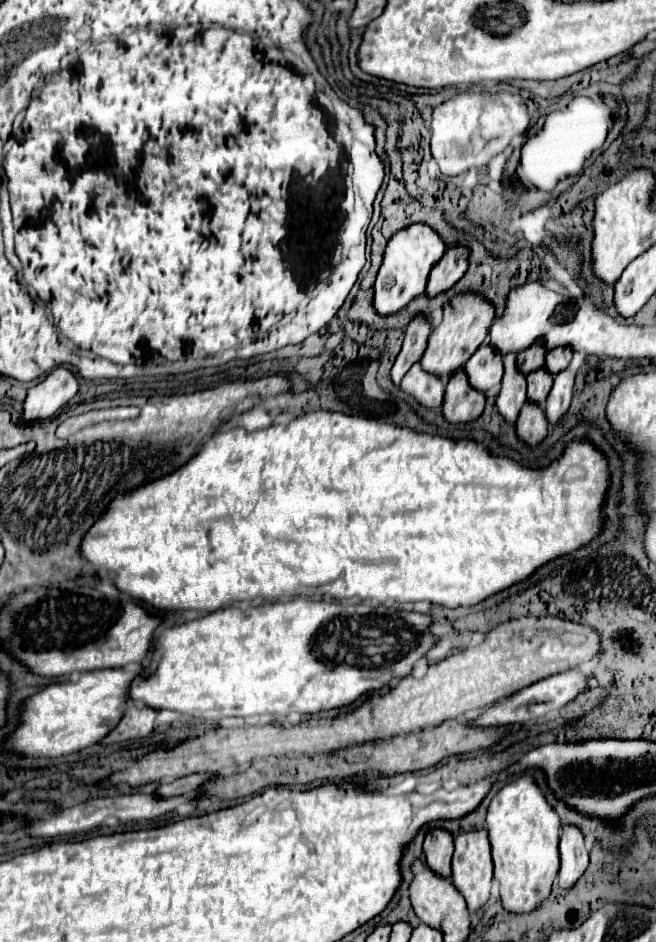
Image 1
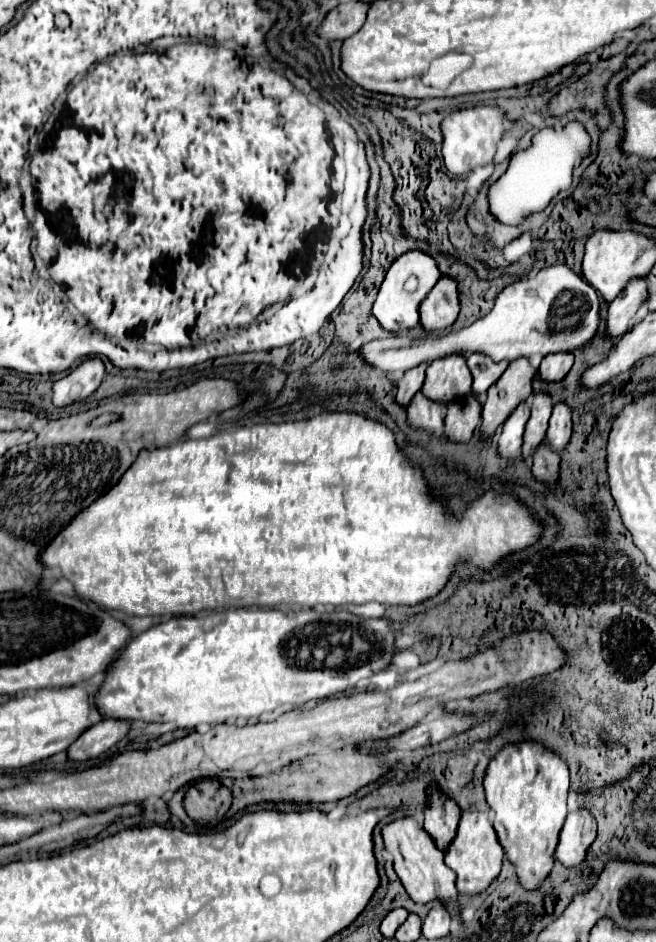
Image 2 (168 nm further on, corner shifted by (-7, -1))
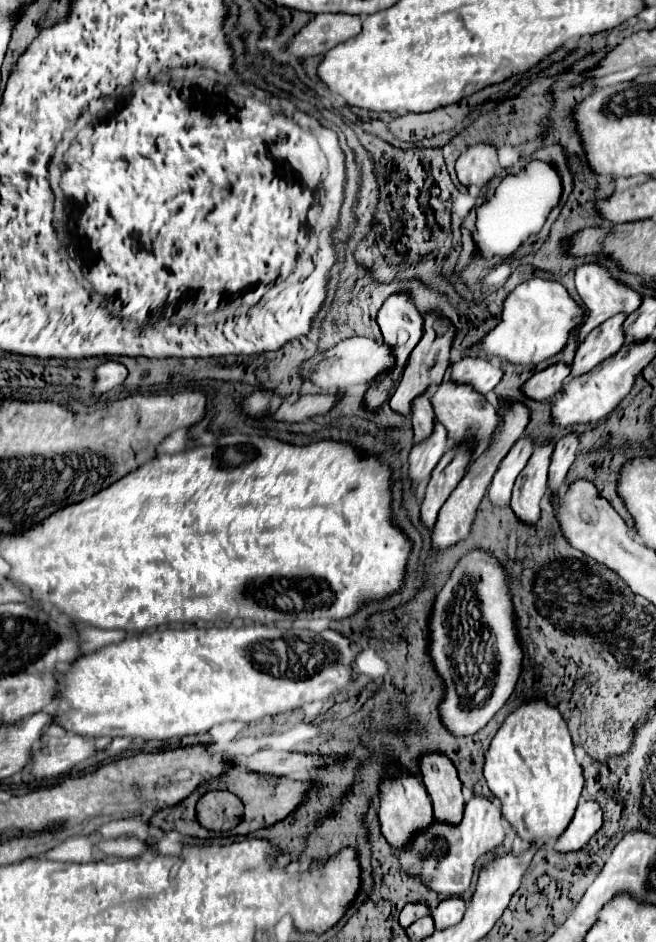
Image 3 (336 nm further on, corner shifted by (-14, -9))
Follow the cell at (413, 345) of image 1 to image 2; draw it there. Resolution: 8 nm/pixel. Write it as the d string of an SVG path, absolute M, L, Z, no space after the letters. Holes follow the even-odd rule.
M420 365L402 375L402 379L398 381L398 387L396 387L396 403L400 407L408 407L412 397L422 389L424 371L426 371L426 365Z

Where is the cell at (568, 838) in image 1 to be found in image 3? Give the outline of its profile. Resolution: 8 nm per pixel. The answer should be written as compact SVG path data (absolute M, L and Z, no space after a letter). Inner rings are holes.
M583 801L579 803L573 821L563 831L563 835L557 839L555 849L557 851L579 851L579 847L585 847L587 841L601 829L601 807L595 801Z

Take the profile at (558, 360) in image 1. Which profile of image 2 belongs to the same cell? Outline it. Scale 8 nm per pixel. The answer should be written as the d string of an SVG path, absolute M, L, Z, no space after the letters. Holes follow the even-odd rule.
M556 353L556 355L546 355L540 363L538 377L544 381L560 381L564 375L570 371L574 365L574 355L572 353Z

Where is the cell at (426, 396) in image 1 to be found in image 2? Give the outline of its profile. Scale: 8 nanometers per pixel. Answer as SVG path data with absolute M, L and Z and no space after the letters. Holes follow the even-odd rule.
M418 391L418 395L412 399L412 403L406 409L408 425L416 431L426 431L430 435L440 437L442 425L444 425L446 405L436 403L430 399L424 399L424 395Z

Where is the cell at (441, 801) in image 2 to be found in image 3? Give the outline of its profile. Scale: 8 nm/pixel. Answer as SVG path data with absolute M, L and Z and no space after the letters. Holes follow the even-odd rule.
M425 755L421 757L421 777L433 801L435 819L445 825L457 825L463 819L465 801L453 763L445 755Z

